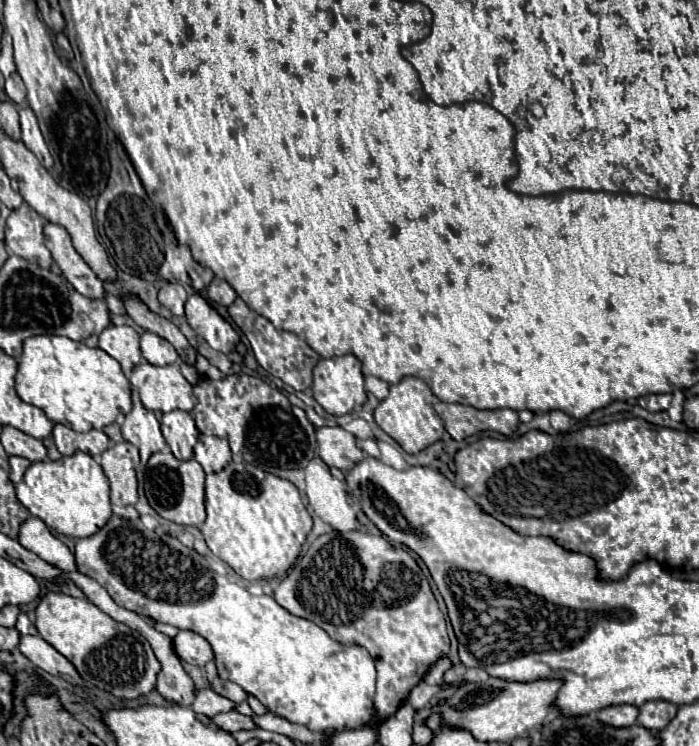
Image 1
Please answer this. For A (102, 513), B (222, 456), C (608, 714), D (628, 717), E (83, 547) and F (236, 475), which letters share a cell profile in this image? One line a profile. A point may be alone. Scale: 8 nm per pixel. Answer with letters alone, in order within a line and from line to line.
A
B
C D
E
F

